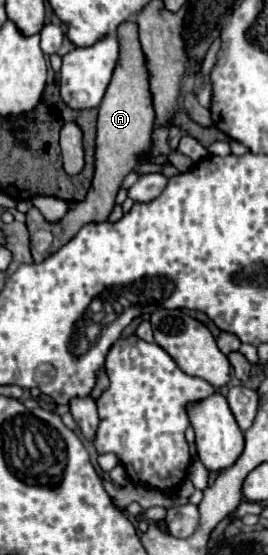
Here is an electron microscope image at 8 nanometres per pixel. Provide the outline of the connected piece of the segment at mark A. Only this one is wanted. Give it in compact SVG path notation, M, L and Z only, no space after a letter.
M126 21L118 27L118 41L120 41L120 59L114 69L112 81L106 89L106 95L98 107L98 135L96 135L96 169L92 187L82 203L76 205L76 209L68 211L58 223L46 221L36 207L32 207L26 213L26 225L28 229L46 229L52 233L52 243L46 251L40 251L32 245L32 257L36 263L44 261L52 253L56 253L64 243L68 243L86 223L94 221L106 221L106 209L108 215L114 207L116 193L122 185L122 179L136 167L138 155L150 151L150 135L152 135L152 99L148 91L148 73L144 71L144 53L138 43L138 27L134 21Z

